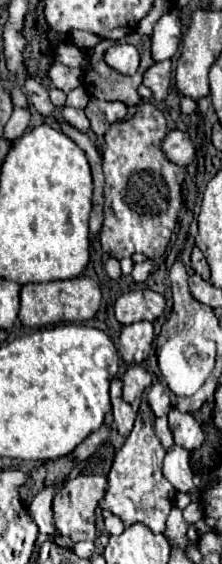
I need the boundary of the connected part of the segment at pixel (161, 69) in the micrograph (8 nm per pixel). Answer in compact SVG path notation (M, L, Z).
M165 60L165 62L153 64L145 72L143 84L153 90L153 98L157 102L163 102L167 98L167 90L169 90L169 84L171 84L171 62Z

